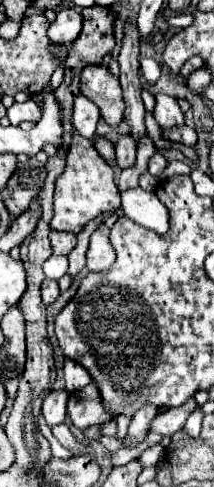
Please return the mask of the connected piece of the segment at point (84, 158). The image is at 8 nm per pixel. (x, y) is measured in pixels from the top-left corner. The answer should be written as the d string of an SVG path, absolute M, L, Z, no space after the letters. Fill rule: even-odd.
M74 133L66 157L66 169L56 181L54 217L50 221L50 229L78 235L88 221L96 219L102 213L116 211L118 207L120 207L120 191L114 183L112 167L98 155L90 139L80 137L80 133Z

